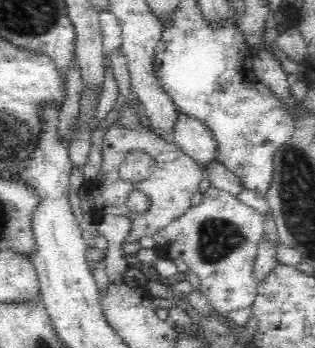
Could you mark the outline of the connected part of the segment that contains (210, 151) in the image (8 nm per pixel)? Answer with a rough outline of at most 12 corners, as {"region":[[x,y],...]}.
{"region":[[176,113],[172,141],[202,165],[215,159],[216,140],[191,114]]}

